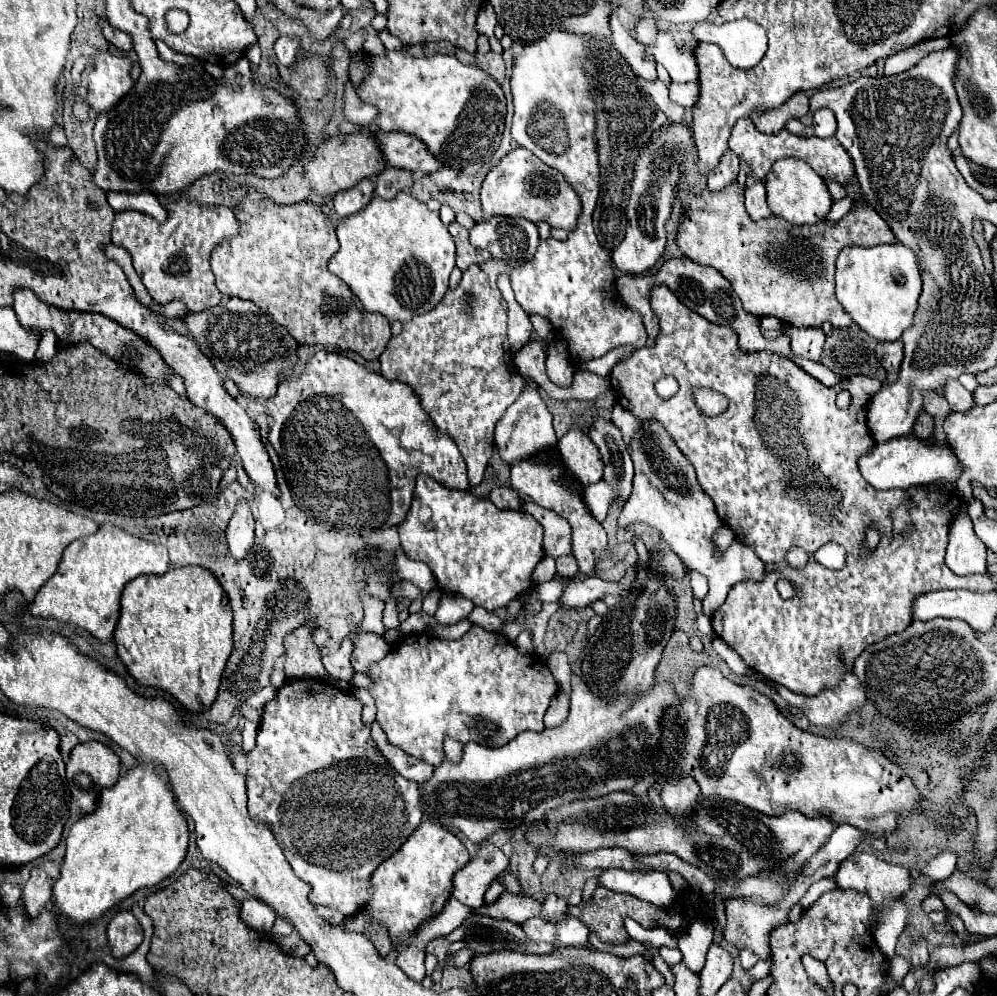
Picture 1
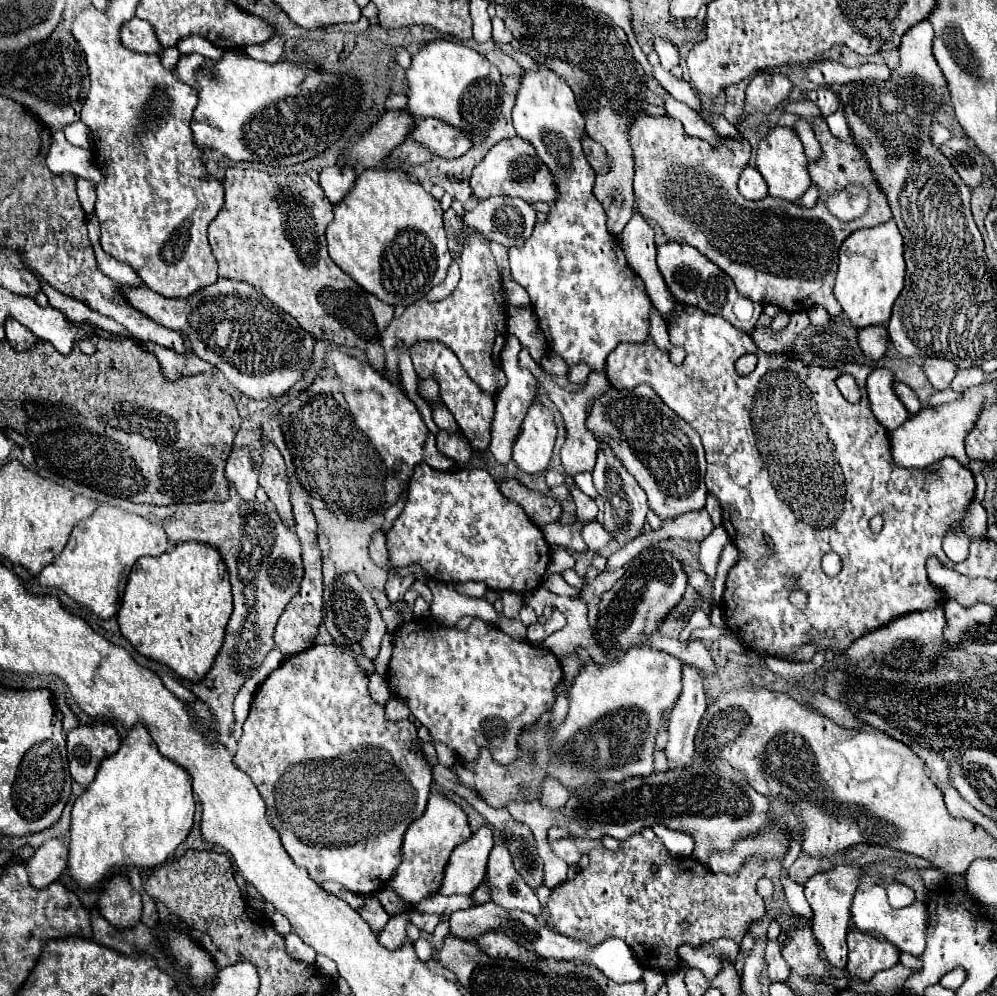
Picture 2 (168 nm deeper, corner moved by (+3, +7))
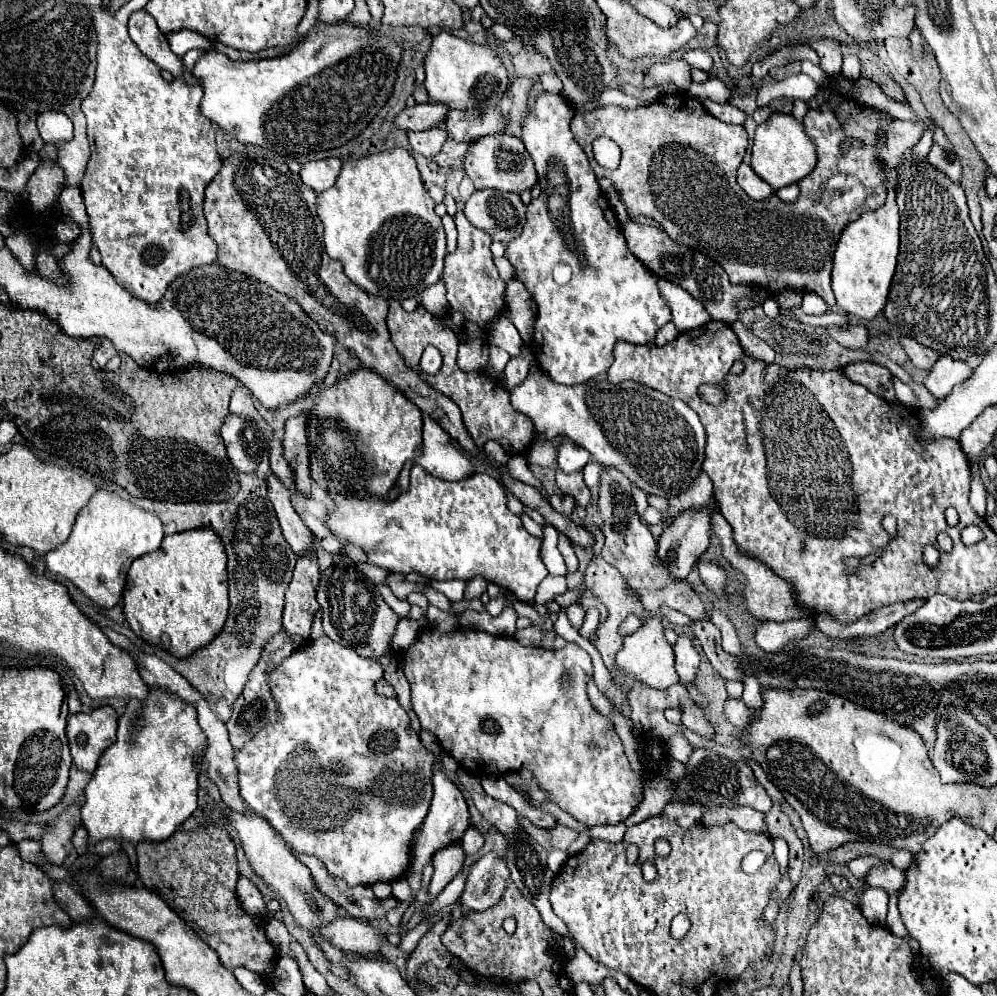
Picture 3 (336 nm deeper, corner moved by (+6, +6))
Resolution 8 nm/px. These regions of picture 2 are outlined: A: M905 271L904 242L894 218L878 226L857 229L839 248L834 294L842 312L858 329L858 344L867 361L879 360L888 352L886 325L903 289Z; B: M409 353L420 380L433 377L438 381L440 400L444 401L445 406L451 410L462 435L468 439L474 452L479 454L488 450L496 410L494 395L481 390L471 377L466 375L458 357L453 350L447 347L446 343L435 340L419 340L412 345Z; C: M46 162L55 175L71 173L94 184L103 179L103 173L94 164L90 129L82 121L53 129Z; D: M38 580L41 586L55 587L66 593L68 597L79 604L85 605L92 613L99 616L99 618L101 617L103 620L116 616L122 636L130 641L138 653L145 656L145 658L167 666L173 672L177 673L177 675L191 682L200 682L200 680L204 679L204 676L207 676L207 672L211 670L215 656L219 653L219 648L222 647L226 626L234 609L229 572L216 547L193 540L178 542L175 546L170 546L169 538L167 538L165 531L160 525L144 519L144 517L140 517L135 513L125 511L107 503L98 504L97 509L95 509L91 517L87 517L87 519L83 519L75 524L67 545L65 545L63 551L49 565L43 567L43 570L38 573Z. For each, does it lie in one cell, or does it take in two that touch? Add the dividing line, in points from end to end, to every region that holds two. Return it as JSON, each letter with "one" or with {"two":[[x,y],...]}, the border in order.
{"A":{"two":[[885,325],[870,324],[858,330]]},"B":"one","C":{"two":[[61,129],[61,132],[69,142],[91,150]]},"D":{"two":[[170,547],[156,556],[142,556],[134,564],[127,577],[116,615]]}}

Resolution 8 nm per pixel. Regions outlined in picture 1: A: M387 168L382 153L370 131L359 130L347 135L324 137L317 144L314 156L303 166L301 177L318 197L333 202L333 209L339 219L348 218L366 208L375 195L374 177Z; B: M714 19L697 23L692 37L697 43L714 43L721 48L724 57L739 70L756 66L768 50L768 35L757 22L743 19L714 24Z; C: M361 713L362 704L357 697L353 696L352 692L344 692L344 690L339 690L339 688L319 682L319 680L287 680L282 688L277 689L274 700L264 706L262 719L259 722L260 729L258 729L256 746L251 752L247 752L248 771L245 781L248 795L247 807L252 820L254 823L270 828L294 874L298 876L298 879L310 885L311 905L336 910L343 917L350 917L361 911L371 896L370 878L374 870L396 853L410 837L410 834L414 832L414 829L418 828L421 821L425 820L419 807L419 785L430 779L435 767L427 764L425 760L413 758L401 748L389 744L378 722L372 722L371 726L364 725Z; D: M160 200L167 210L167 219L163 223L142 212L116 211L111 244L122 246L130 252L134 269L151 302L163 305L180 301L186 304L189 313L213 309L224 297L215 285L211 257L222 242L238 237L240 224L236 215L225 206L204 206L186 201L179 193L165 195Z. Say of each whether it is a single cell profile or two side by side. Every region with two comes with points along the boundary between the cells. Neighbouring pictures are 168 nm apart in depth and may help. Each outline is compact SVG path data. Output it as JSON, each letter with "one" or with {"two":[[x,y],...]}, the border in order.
{"A":{"two":[[373,178],[364,177],[352,187],[339,192],[332,201]]},"B":"one","C":{"two":[[371,726],[370,738],[379,753],[399,773],[407,779],[413,780],[418,785]]},"D":"one"}

